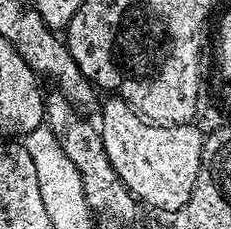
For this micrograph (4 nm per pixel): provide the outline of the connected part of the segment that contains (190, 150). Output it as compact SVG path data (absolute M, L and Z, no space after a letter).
M107 97L103 103L103 123L98 124L99 136L105 145L105 157L109 157L109 165L117 169L117 177L131 190L140 204L148 203L159 211L174 213L184 207L193 197L193 189L197 185L197 175L201 169L204 136L191 123L178 123L172 127L158 127L141 118L122 97Z

